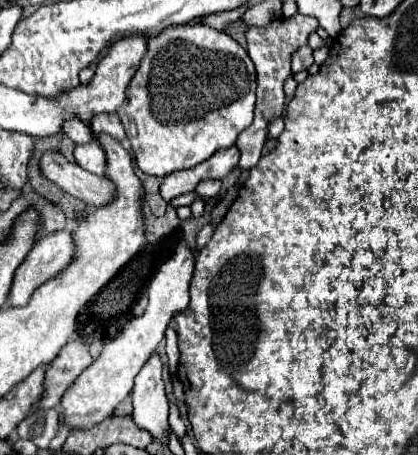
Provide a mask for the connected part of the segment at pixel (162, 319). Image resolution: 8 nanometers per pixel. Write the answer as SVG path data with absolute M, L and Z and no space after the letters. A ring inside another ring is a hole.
M181 245L177 247L175 255L159 267L157 275L153 277L147 289L149 305L145 313L141 317L131 319L123 327L121 335L103 347L99 359L93 361L93 365L89 365L89 369L85 369L75 379L71 389L63 395L61 405L65 411L63 411L61 423L67 423L73 429L79 429L79 427L97 425L105 417L113 415L115 407L131 393L135 375L141 371L149 355L155 353L159 341L165 337L165 331L173 321L173 315L181 313L189 305L189 281L193 277L193 267L195 267L193 263L195 263L193 251L187 245Z

